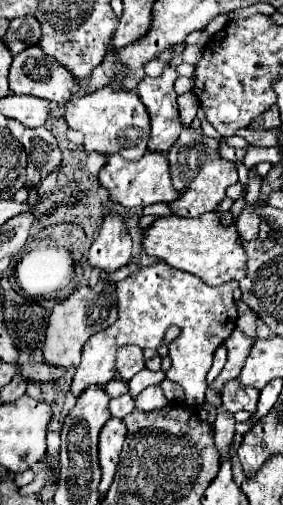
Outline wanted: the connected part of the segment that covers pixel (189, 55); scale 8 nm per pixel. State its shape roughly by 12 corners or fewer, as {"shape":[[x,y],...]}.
{"shape":[[187,45],[182,58],[195,66],[201,59],[202,47]]}

